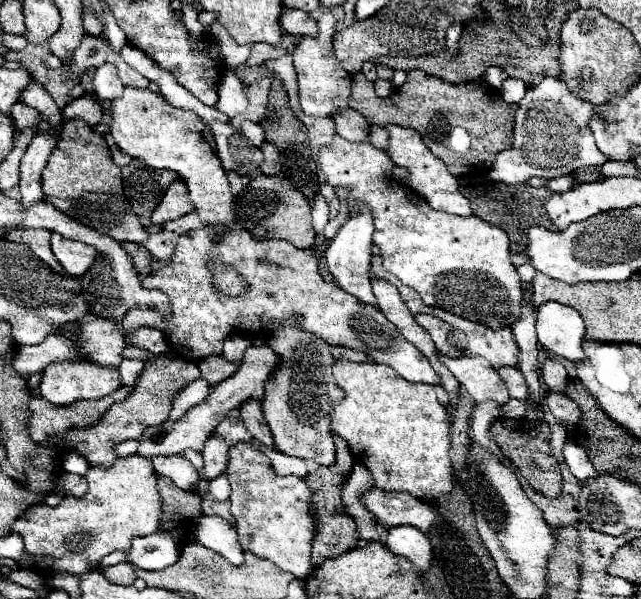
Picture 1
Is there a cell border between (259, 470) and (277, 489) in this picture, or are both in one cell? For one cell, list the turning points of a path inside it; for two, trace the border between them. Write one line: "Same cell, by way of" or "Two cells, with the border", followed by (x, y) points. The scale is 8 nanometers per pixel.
Same cell, by way of (266, 483)

